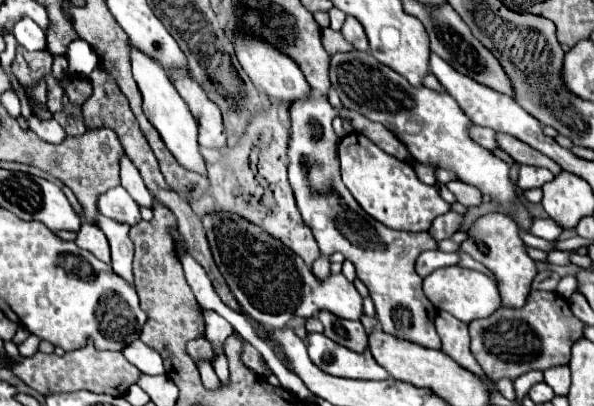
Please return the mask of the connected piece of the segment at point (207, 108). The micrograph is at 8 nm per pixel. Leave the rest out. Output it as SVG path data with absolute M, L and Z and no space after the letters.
M187 68L169 70L169 78L185 104L189 106L199 128L199 144L205 148L223 148L225 146L225 128L221 122L221 110L213 104L203 88L191 78Z

